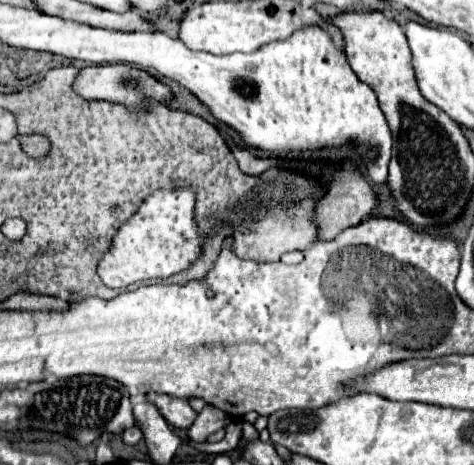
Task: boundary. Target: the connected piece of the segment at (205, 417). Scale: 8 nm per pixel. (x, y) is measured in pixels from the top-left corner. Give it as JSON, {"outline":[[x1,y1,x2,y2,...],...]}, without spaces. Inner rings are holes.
{"outline":[[206,406,194,421,194,424,188,428,188,438,192,442,206,442,206,438,216,431,226,428,232,421,227,414,218,408]]}

